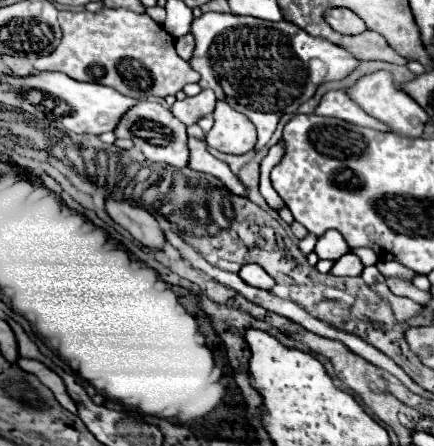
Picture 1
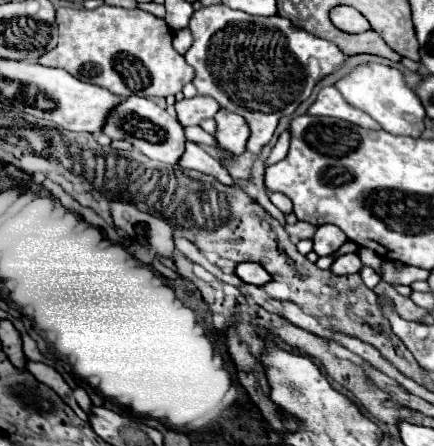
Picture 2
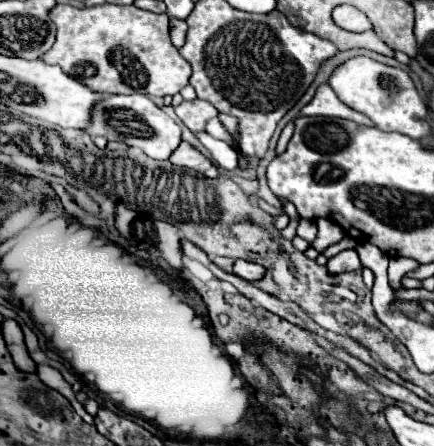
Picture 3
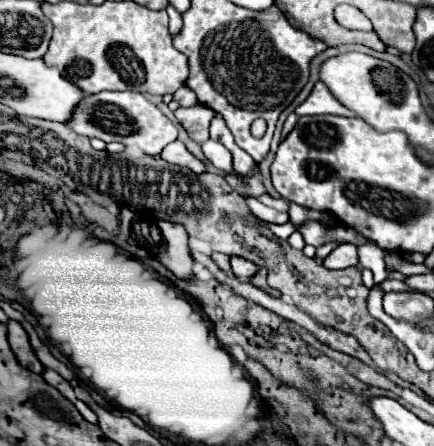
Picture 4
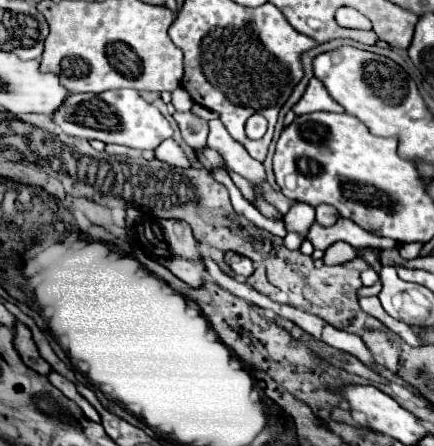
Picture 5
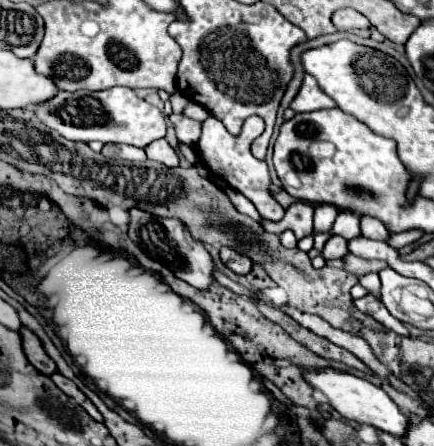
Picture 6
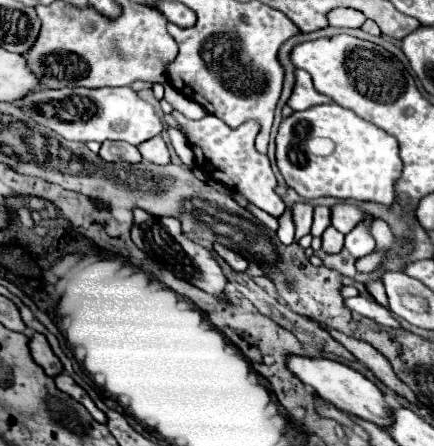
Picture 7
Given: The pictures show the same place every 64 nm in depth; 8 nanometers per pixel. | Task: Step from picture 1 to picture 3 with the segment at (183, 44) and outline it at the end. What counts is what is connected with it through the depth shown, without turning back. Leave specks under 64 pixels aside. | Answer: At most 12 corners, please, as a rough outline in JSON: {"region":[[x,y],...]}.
{"region":[[170,22],[170,38],[176,48],[184,44],[186,22]]}

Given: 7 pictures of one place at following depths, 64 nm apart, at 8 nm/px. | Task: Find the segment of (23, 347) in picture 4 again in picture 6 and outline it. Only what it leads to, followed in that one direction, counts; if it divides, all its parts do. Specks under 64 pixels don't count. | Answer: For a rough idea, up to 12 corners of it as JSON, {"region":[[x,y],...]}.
{"region":[[22,328],[22,344],[38,372],[52,376],[56,362],[46,354],[40,338]]}

